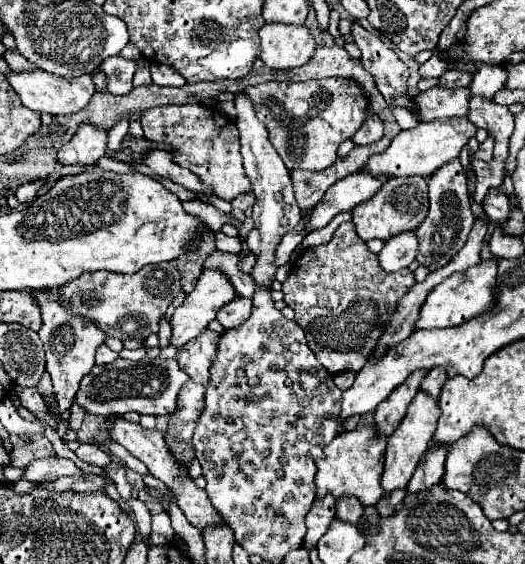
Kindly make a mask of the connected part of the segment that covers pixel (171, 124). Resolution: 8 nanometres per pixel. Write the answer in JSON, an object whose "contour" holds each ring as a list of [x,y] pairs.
{"contour":[[[162,105],[142,115],[142,127],[146,139],[172,145],[176,149],[174,161],[196,173],[216,197],[234,201],[240,193],[250,191],[250,181],[242,169],[242,155],[238,149],[238,129],[222,111],[206,105]]]}

